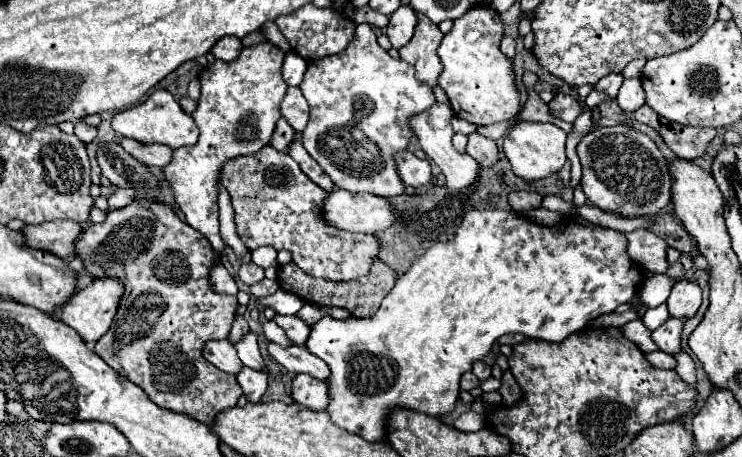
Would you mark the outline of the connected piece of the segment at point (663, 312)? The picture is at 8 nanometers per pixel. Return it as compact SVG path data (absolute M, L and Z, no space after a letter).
M660 305L660 307L654 307L654 309L648 309L646 311L646 315L644 315L644 325L646 325L646 329L650 329L650 331L654 331L656 327L660 327L666 319L670 317L670 313L668 313L668 309L666 309L666 305Z

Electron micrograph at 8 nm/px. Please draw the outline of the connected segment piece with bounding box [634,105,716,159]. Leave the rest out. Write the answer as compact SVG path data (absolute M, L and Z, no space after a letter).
M644 105L640 111L636 111L634 117L636 117L636 121L646 123L654 131L658 131L660 137L664 139L664 143L672 149L672 153L676 153L678 157L684 157L684 159L696 159L696 157L704 155L708 143L716 135L716 129L712 129L712 127L686 127L686 125L662 119L648 105Z

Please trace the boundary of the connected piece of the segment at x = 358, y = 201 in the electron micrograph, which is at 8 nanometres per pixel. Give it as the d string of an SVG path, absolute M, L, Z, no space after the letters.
M334 189L322 205L322 219L342 231L376 233L394 223L392 207L378 195Z

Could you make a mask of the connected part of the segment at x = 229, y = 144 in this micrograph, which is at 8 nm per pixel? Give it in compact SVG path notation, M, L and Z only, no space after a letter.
M268 41L254 47L244 47L240 57L230 63L216 59L212 65L202 69L198 75L202 95L196 111L192 113L200 129L200 139L194 147L176 149L172 161L164 167L164 175L174 187L176 203L184 211L188 225L200 231L218 253L224 243L218 231L216 181L228 159L256 153L268 145L274 125L280 119L280 101L288 89L280 73L282 61L284 51Z

